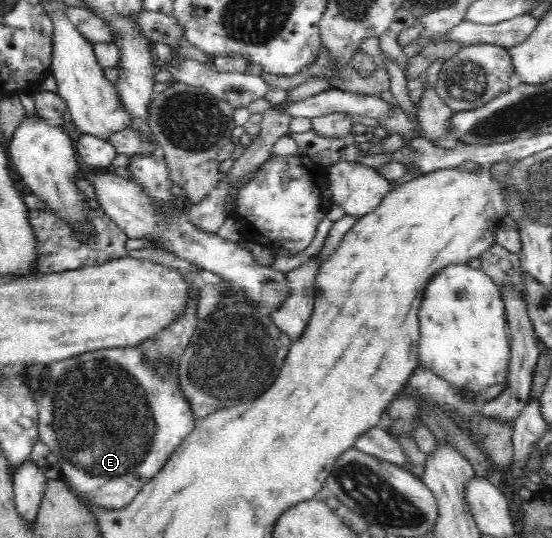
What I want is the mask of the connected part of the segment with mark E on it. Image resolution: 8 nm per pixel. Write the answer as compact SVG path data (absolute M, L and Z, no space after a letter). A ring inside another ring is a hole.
M143 345L135 346L135 348L97 349L71 357L69 361L54 362L51 364L49 389L46 390L45 396L38 401L38 408L40 409L38 414L38 437L43 444L49 446L49 450L59 460L62 477L68 479L65 482L68 489L75 492L81 501L87 500L89 504L105 507L106 510L117 510L131 504L142 486L151 481L162 470L171 454L195 428L196 421L199 420L192 416L187 400L184 400L178 392L178 373L175 371L159 373L157 369L153 369L153 365L149 361L145 361L143 352L145 352Z

